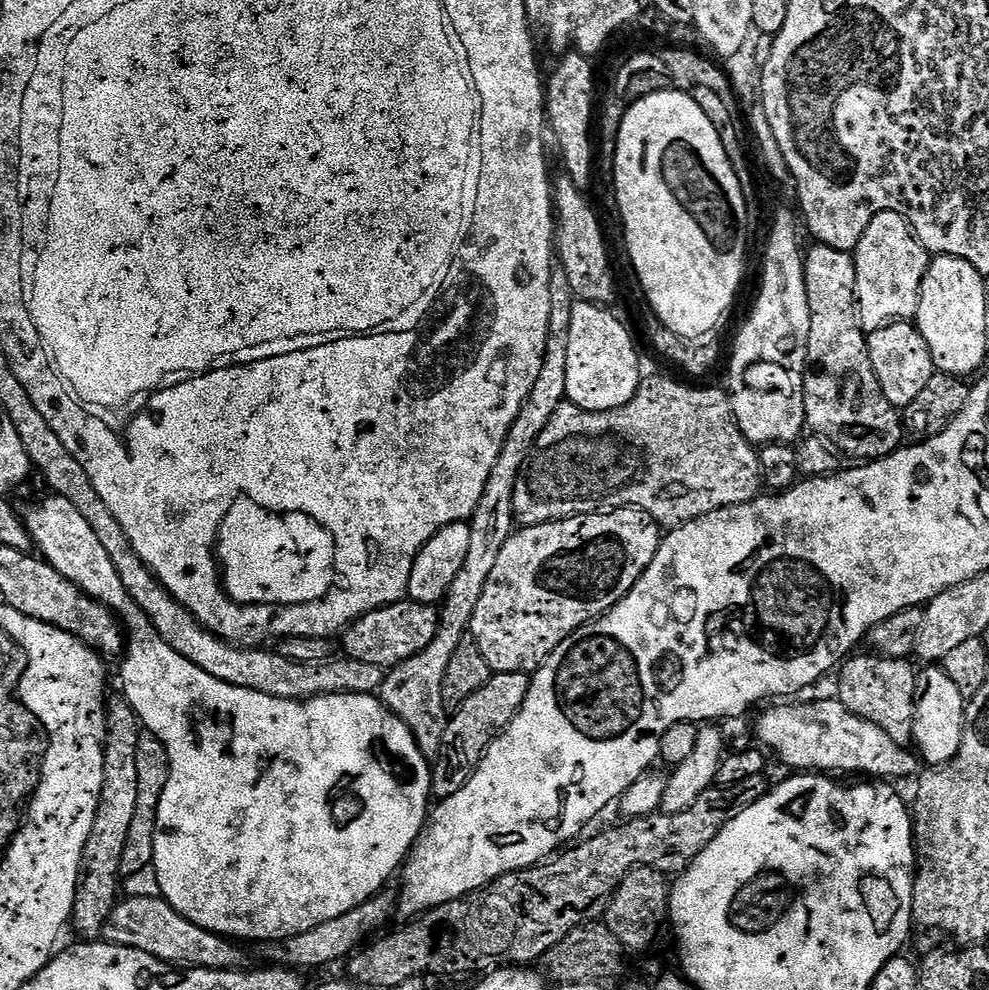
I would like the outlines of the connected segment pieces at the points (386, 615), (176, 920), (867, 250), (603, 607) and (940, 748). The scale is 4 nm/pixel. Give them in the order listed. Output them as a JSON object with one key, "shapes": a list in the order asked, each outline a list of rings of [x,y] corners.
{"shapes":[[[[407,598],[375,608],[352,621],[342,633],[343,655],[349,660],[370,662],[370,666],[382,669],[396,667],[397,664],[416,656],[436,636],[438,612],[431,604],[419,604]]],[[[162,898],[121,899],[112,912],[106,936],[113,944],[137,948],[169,966],[199,966],[218,970],[245,967],[244,954],[237,943],[182,918],[182,914],[178,914]]],[[[893,212],[873,216],[858,242],[854,257],[857,270],[855,314],[861,331],[867,334],[893,322],[911,321],[918,310],[920,287],[930,254],[916,240],[907,222]]],[[[635,506],[585,512],[513,531],[498,554],[498,562],[494,562],[494,570],[490,570],[490,578],[486,578],[478,606],[474,606],[470,638],[482,650],[482,658],[493,673],[535,672],[569,634],[603,616],[634,587],[660,549],[661,539],[660,525]]],[[[928,666],[916,674],[916,709],[914,710],[914,726],[912,740],[916,744],[915,751],[925,765],[939,766],[949,764],[958,754],[962,734],[964,733],[965,693],[944,673],[943,667]]]]}

